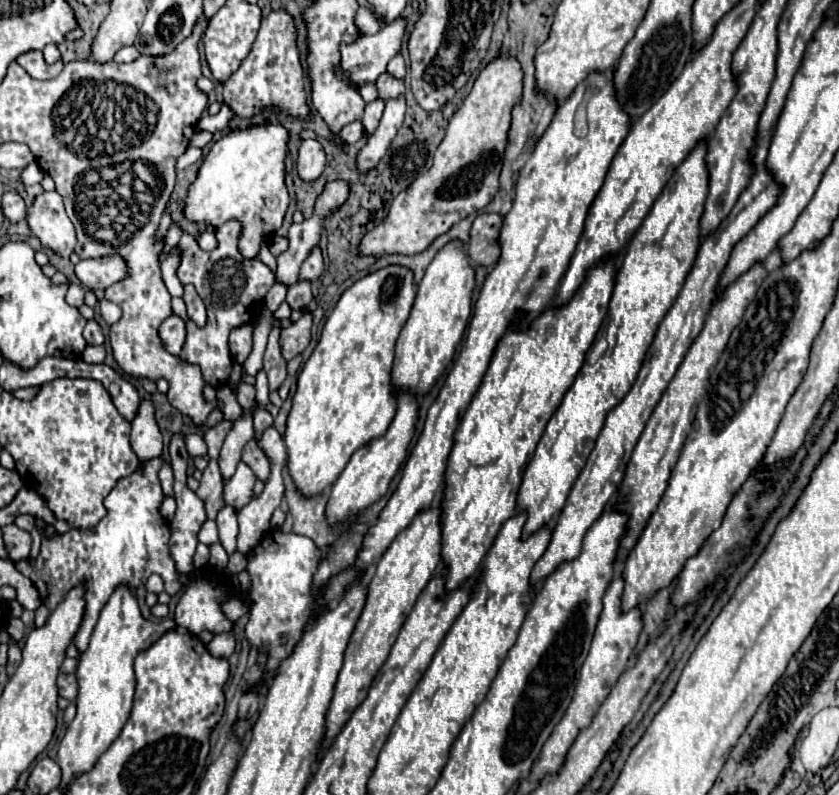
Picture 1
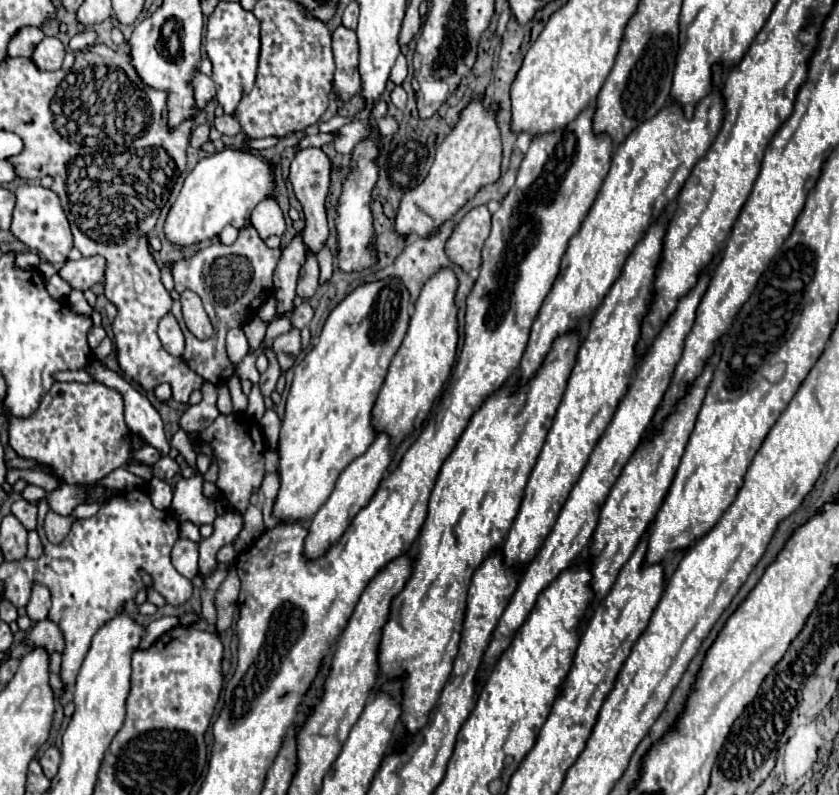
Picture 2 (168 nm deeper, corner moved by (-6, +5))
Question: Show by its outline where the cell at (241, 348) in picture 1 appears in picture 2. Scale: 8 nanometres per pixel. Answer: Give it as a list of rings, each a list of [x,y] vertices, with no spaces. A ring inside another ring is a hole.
[[[236,328],[236,330],[228,332],[228,336],[226,336],[226,348],[228,348],[228,356],[230,356],[230,360],[234,364],[242,362],[242,358],[250,352],[250,344],[248,344],[248,338],[242,332],[242,328]]]

